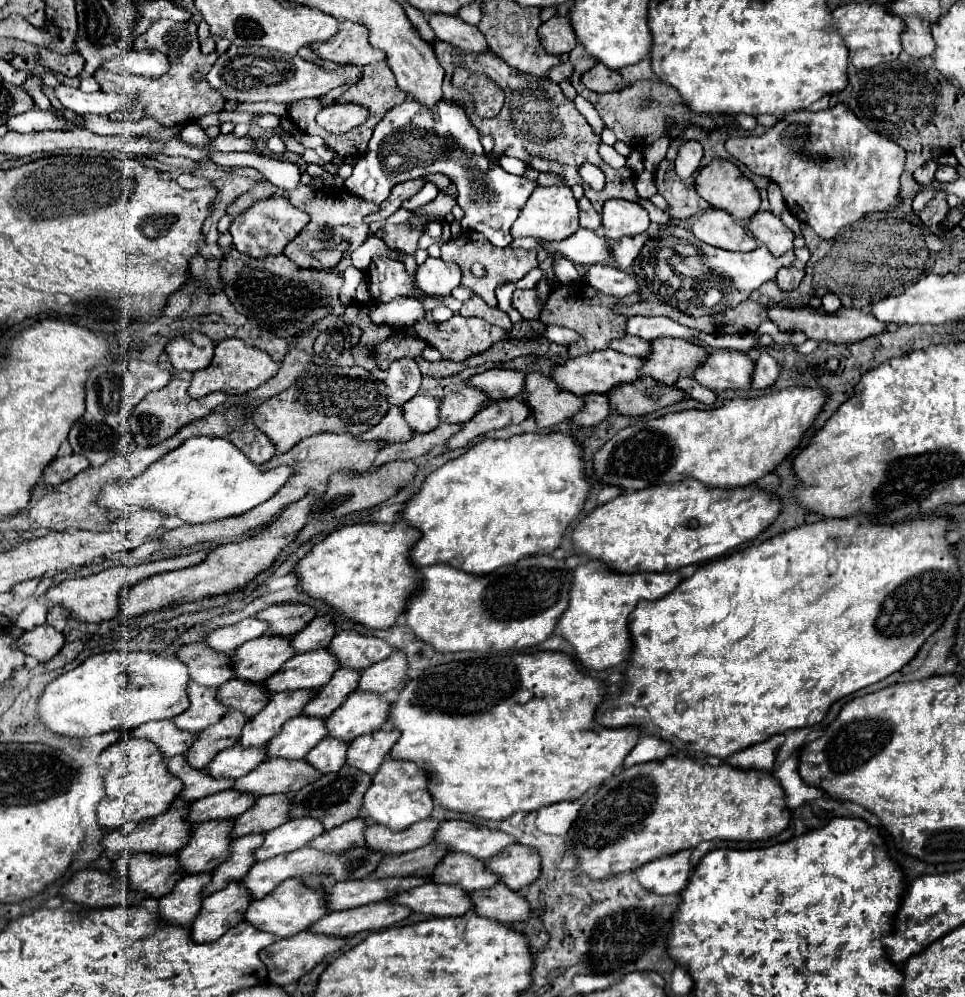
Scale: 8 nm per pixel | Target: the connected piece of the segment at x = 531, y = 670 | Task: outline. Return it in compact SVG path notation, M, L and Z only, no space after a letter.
M534 652L534 654L490 654L474 660L464 662L450 662L442 666L428 668L426 674L420 678L414 678L406 684L406 688L400 692L398 702L392 704L388 726L394 726L400 730L400 740L394 744L390 756L396 760L410 760L416 762L424 772L430 776L430 792L436 804L456 810L456 812L470 812L474 816L486 818L486 820L506 820L516 812L534 812L542 806L556 804L562 800L576 800L592 786L602 784L608 776L614 774L616 768L622 768L624 758L630 754L630 750L636 746L640 738L638 726L624 726L624 728L604 728L598 726L594 716L596 708L606 698L606 684L598 678L586 676L578 664L572 660L572 656L564 652Z

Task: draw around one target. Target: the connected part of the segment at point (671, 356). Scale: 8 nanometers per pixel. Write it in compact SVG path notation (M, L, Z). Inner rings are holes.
M658 338L650 344L650 354L644 358L638 378L654 378L672 386L678 378L690 376L692 370L706 358L706 350L682 338Z

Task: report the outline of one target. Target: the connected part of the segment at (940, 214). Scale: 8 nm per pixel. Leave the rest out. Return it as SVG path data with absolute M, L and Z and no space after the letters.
M938 192L918 214L920 222L924 226L928 226L932 232L938 232L938 234L944 234L942 230L938 230L938 224L940 224L940 220L944 220L944 216L948 212L946 196L945 192Z

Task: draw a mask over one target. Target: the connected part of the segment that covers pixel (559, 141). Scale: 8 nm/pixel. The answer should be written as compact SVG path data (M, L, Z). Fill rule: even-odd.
M434 40L434 52L438 62L442 64L442 68L446 70L444 74L444 98L458 98L456 94L452 94L452 82L450 76L454 72L456 66L456 58L458 62L472 70L472 72L480 72L490 76L496 84L500 84L506 92L506 100L504 106L500 110L498 116L494 118L480 118L476 114L470 112L470 118L474 122L474 126L478 128L478 132L484 134L492 134L494 136L494 156L514 156L518 160L522 160L528 168L534 168L538 172L548 172L548 174L560 174L564 176L566 186L572 184L580 184L584 188L584 196L592 202L592 206L596 208L596 212L602 212L602 206L606 200L610 198L624 198L624 200L636 200L638 194L634 192L634 180L636 174L628 170L628 178L626 170L614 170L610 168L598 154L598 146L600 146L600 136L594 134L592 126L586 122L586 118L574 108L574 102L568 100L564 96L564 92L560 90L558 84L550 82L548 78L538 78L532 74L522 74L518 70L514 70L512 66L508 66L502 58L494 56L492 52L482 52L482 54L470 54L458 48L452 48L452 44L446 44L442 40ZM584 162L592 162L594 166L598 166L604 176L606 176L606 186L600 192L594 192L578 174L578 168Z

